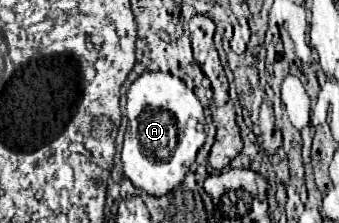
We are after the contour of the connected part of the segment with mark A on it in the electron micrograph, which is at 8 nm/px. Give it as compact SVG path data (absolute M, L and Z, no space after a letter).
M146 70L126 92L128 128L122 148L122 170L140 190L162 196L174 190L186 176L196 152L206 140L206 122L196 94L176 76L162 70Z

